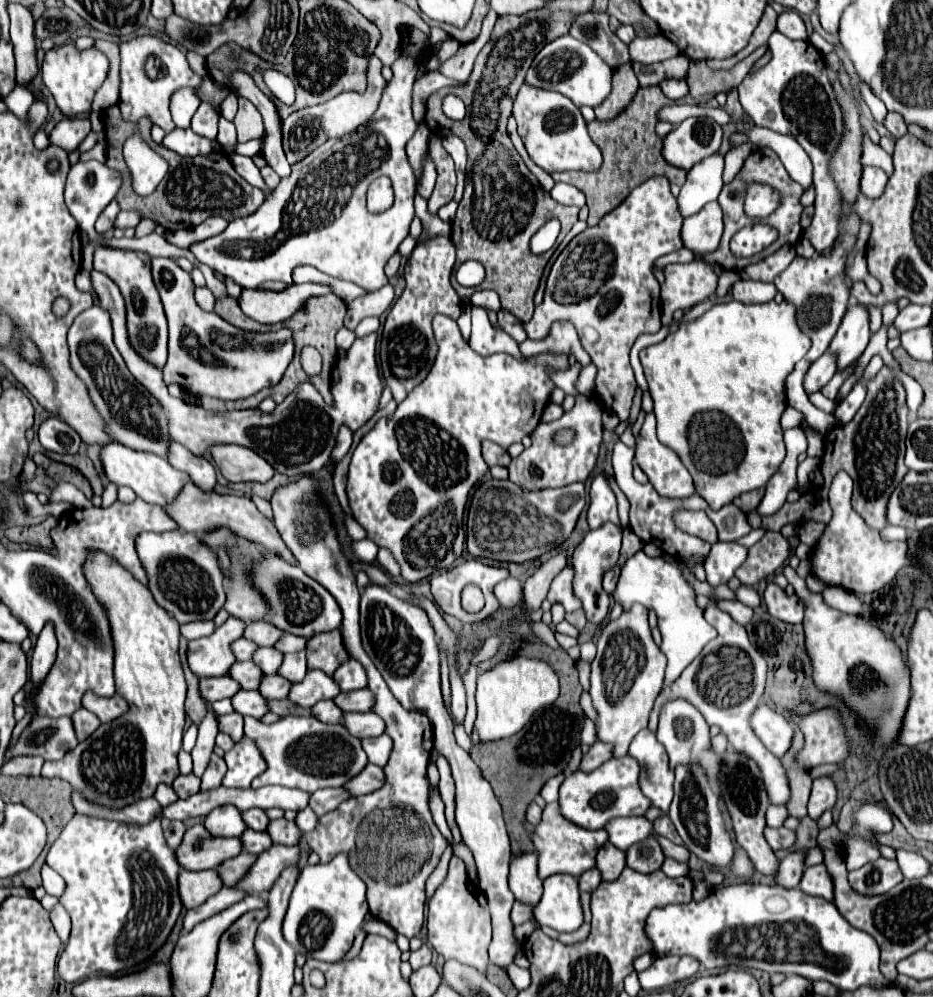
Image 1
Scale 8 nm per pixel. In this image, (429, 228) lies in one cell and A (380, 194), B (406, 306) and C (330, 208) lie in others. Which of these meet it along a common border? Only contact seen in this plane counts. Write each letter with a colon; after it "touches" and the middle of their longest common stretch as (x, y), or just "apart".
A: apart
B: touches (434, 237)
C: touches (413, 205)

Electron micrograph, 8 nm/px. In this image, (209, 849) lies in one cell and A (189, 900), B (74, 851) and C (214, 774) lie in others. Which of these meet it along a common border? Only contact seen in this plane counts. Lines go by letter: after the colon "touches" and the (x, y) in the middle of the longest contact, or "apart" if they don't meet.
A: touches (198, 870)
B: touches (176, 860)
C: apart

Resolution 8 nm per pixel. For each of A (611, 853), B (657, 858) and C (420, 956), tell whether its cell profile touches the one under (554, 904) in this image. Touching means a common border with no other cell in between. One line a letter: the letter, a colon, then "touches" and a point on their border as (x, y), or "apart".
A: apart
B: apart
C: apart

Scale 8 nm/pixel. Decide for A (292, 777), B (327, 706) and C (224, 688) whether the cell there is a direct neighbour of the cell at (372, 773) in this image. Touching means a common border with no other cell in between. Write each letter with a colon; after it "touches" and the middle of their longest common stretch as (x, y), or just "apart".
A: touches (355, 775)
B: apart
C: apart

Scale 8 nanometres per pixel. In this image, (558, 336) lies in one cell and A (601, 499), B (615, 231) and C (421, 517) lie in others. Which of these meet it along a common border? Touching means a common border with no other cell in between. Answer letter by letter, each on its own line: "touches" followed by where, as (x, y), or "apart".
A: apart
B: touches (576, 333)
C: touches (547, 353)

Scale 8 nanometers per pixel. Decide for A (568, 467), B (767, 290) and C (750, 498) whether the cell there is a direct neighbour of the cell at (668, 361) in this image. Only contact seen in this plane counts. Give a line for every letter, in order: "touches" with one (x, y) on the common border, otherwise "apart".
A: apart
B: touches (752, 302)
C: touches (747, 491)

